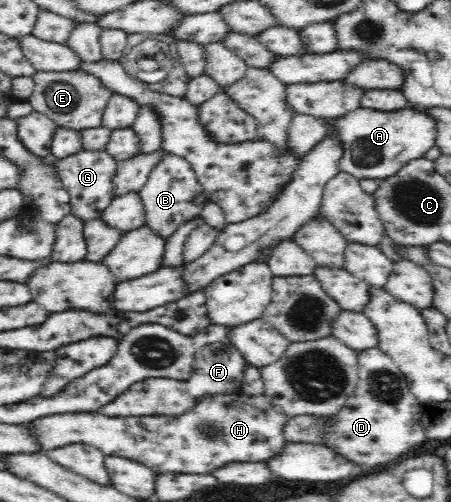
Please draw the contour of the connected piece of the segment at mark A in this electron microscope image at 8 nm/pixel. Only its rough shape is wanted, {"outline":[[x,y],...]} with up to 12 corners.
{"outline":[[409,107],[321,118],[339,172],[395,176],[435,145],[435,120]]}

